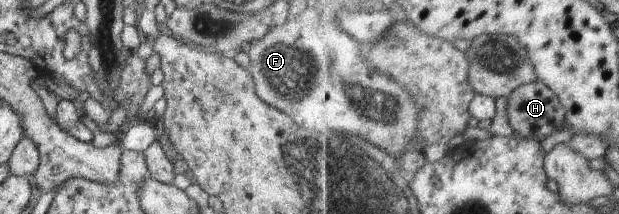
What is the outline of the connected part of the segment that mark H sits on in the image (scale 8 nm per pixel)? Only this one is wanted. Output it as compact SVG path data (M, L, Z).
M539 80L534 84L525 84L514 90L508 98L510 124L518 135L542 141L554 131L566 127L567 110L560 97L546 83Z

